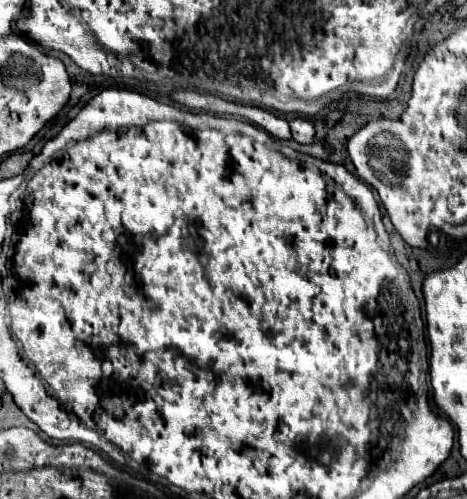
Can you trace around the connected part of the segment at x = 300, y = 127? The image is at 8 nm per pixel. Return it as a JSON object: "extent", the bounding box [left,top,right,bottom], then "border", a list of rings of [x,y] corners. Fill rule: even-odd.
{"extent":[290,118,314,144],"border":[[[294,118],[290,120],[290,130],[292,130],[292,138],[300,144],[312,144],[314,140],[314,124],[306,118]]]}

